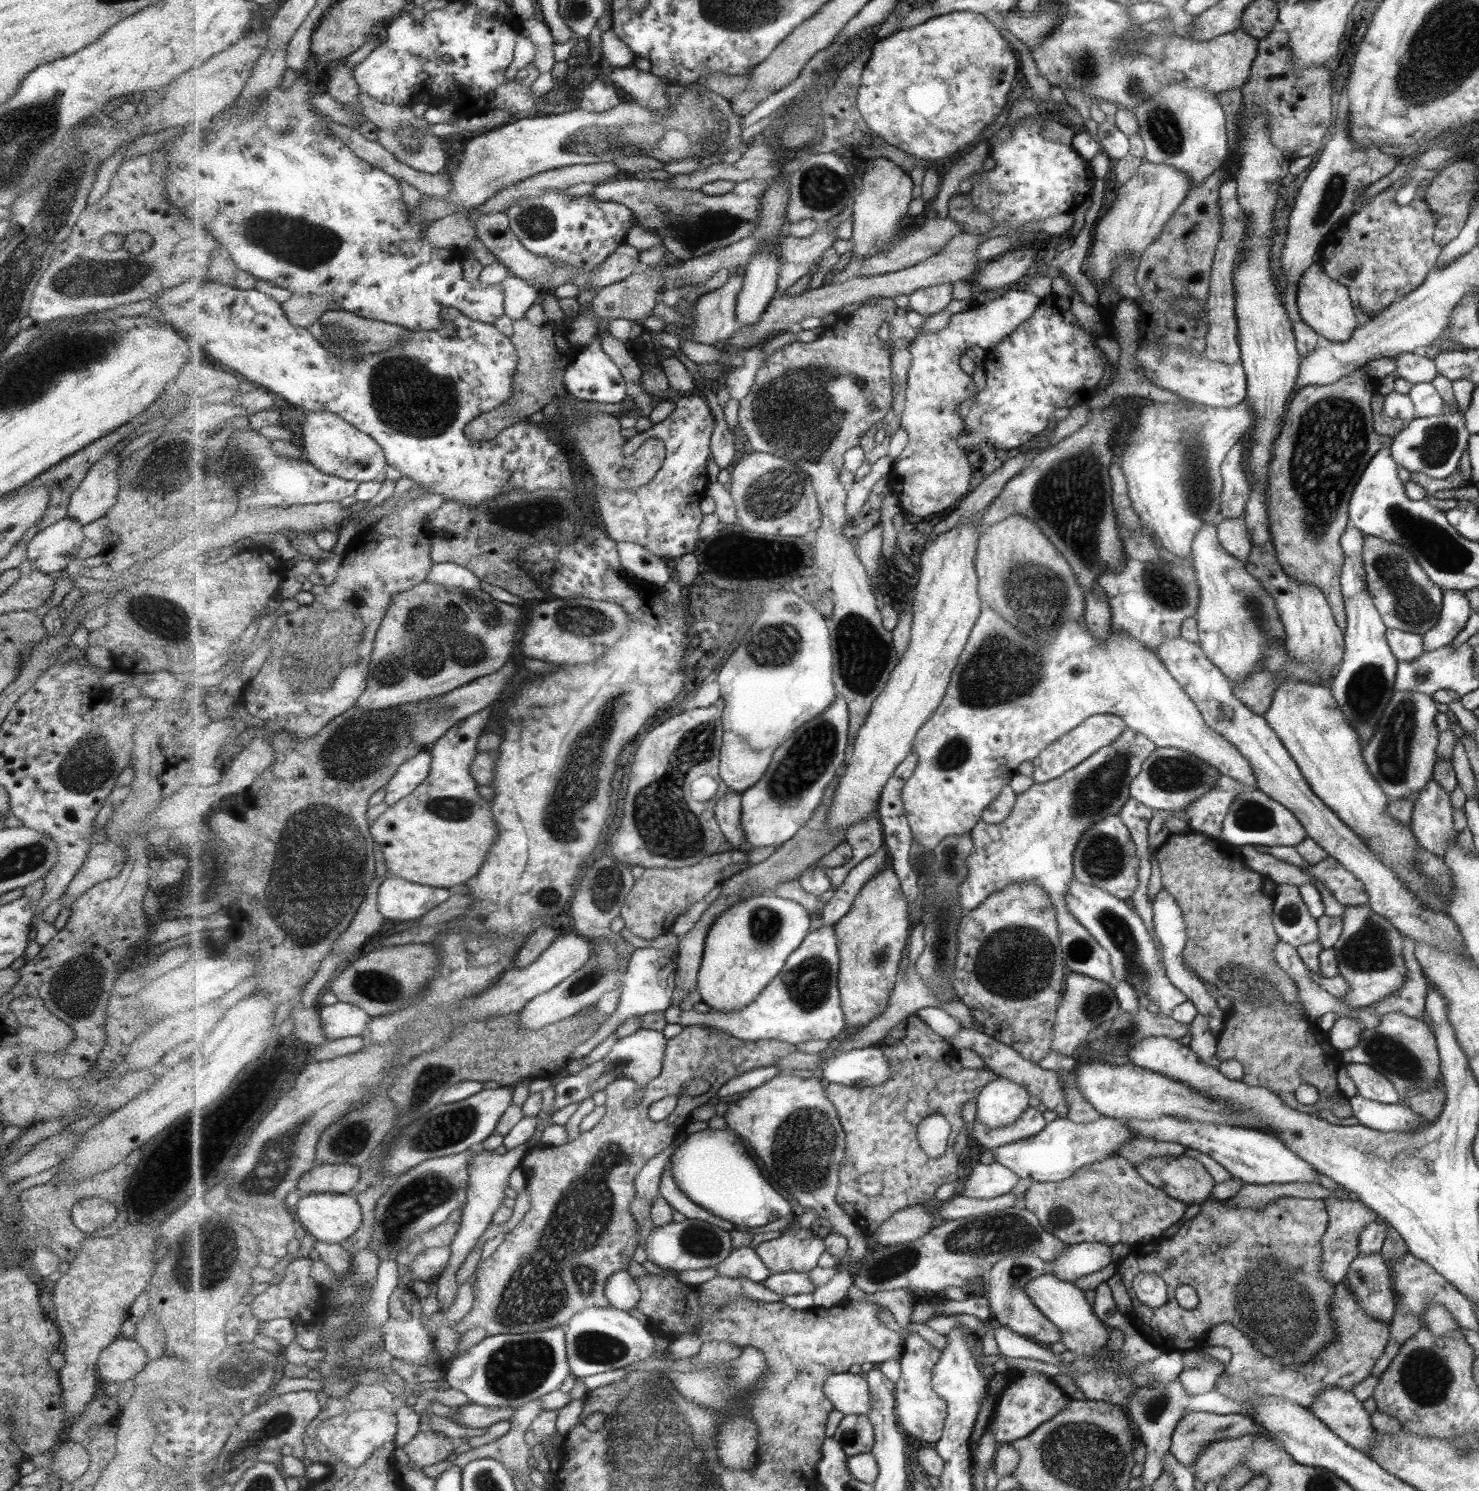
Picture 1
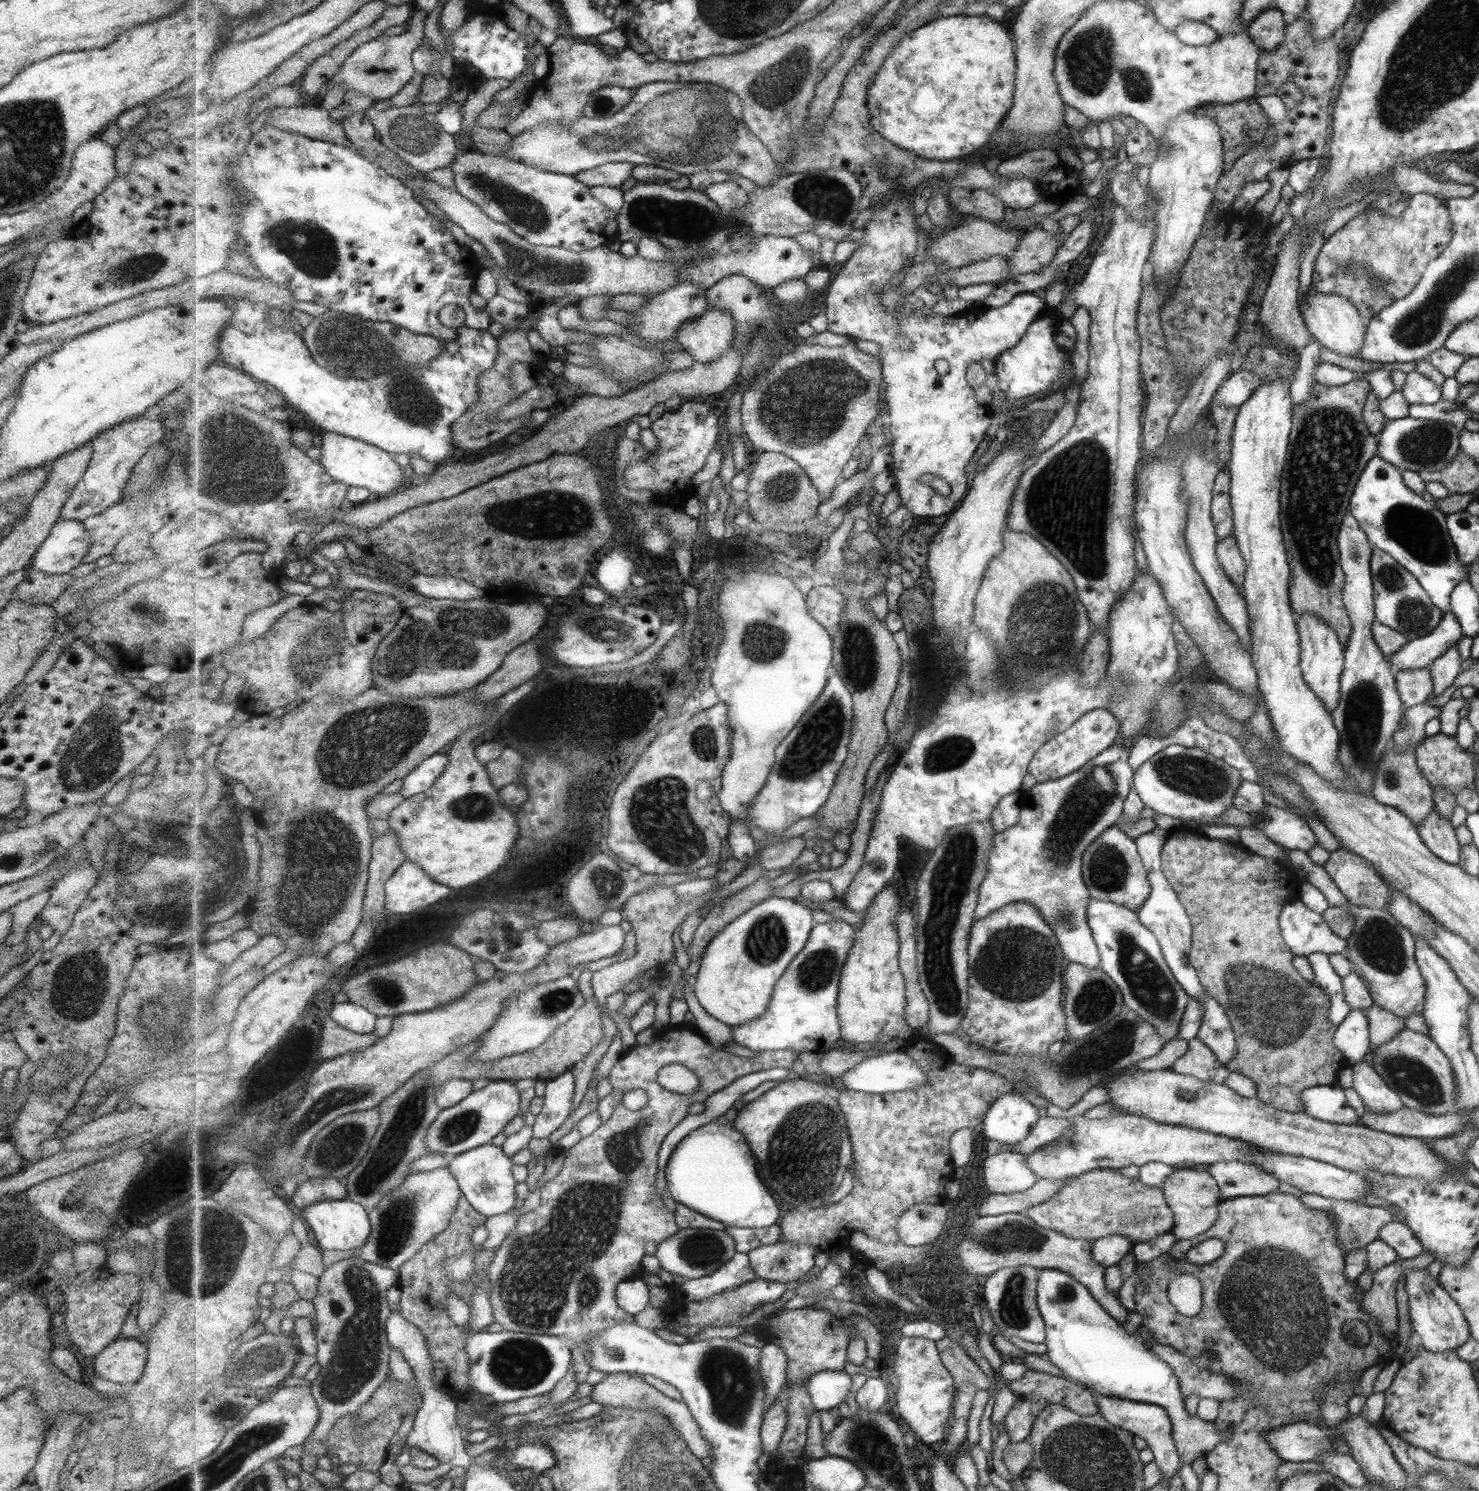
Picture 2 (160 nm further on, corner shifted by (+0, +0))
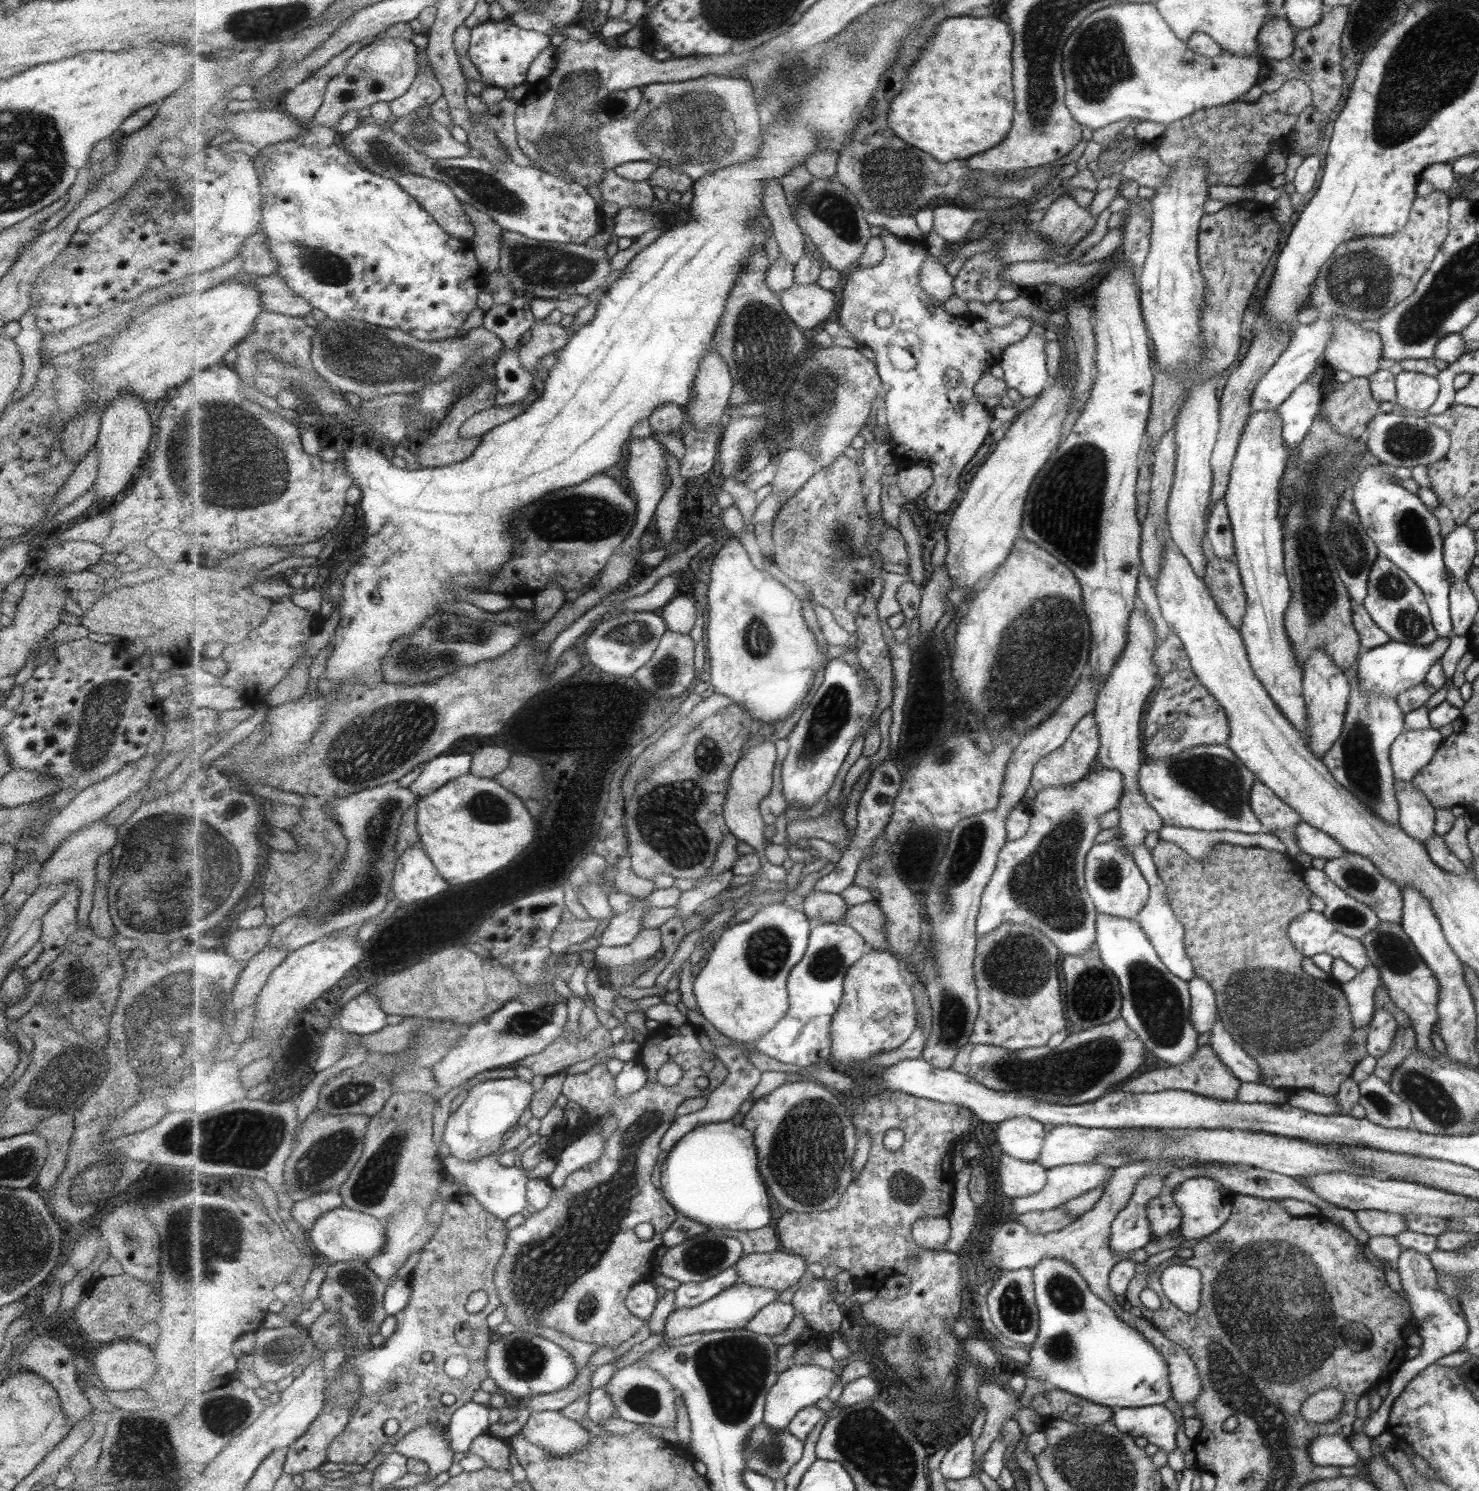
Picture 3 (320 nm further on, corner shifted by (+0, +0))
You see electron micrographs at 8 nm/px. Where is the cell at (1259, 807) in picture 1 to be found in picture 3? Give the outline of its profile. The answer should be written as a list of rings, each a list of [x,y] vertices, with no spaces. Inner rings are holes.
[[[1299,822],[1293,827],[1295,832],[1294,842],[1301,852],[1313,857],[1331,860],[1345,855],[1346,849],[1342,848],[1333,837],[1327,836],[1321,829]]]

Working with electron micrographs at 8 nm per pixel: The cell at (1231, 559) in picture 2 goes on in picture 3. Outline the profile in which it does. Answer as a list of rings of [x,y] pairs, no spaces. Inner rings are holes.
[[[1212,557],[1206,561],[1205,578],[1201,578],[1209,589],[1214,603],[1237,631],[1242,626],[1246,614],[1246,595],[1242,588],[1238,565],[1233,560],[1217,560]]]

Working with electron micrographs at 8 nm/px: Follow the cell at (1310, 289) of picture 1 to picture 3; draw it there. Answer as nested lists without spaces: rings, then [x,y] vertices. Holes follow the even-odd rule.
[[[1331,317],[1331,340],[1323,351],[1323,360],[1332,370],[1340,370],[1350,374],[1352,378],[1368,379],[1379,370],[1379,360],[1382,359],[1382,340],[1377,333],[1369,329],[1362,329],[1359,324],[1348,317]]]

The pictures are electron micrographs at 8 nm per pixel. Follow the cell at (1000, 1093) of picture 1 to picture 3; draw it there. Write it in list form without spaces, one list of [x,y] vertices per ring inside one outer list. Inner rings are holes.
[[[1029,1116],[1008,1118],[995,1125],[997,1144],[1002,1153],[1022,1161],[1036,1162],[1042,1151],[1043,1125]]]

